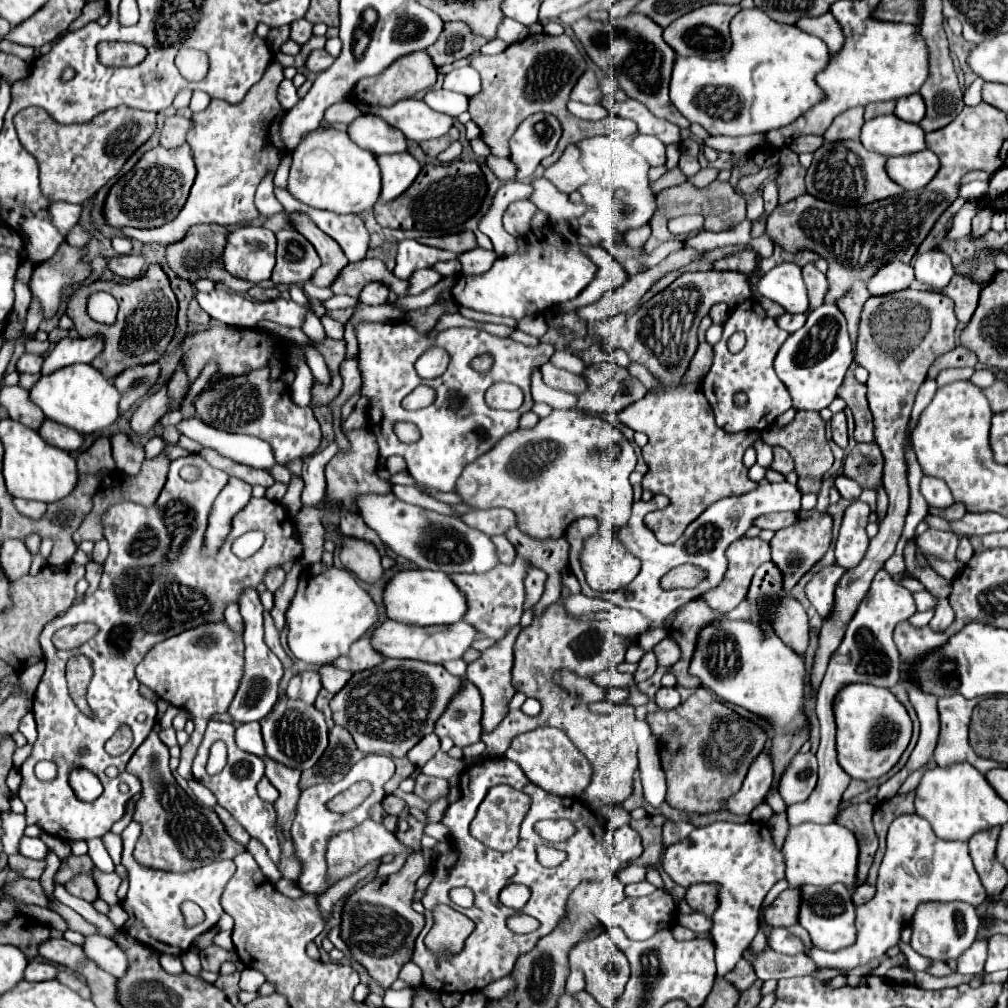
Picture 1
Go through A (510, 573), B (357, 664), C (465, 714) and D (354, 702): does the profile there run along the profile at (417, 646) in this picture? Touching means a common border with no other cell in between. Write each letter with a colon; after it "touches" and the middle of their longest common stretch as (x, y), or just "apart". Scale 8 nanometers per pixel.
A: touches (473, 626)
B: touches (375, 646)
C: apart
D: touches (415, 659)

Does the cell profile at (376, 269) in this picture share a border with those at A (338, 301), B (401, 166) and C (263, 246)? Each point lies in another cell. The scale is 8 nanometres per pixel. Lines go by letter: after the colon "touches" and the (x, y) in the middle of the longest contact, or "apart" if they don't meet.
A: touches (347, 295)
B: apart
C: apart

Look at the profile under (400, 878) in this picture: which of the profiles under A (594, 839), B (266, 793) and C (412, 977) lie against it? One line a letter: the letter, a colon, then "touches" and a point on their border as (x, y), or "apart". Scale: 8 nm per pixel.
A: touches (418, 936)
B: apart
C: touches (402, 968)

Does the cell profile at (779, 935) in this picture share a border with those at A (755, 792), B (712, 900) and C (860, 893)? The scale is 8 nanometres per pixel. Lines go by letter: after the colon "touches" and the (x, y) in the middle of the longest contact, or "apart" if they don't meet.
A: apart
B: apart
C: apart

